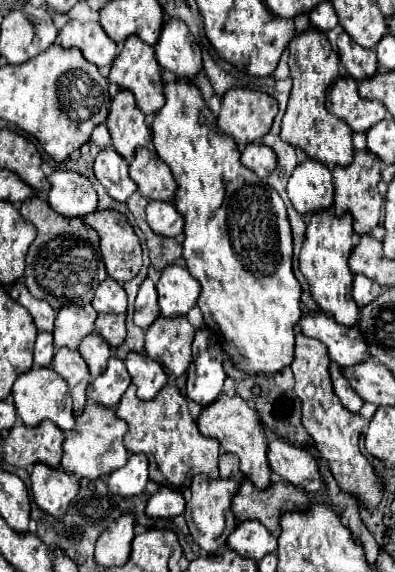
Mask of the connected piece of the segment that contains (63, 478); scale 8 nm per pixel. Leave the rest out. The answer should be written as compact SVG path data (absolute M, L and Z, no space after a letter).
M44 463L34 465L30 475L36 505L52 517L62 517L78 493L78 477Z

